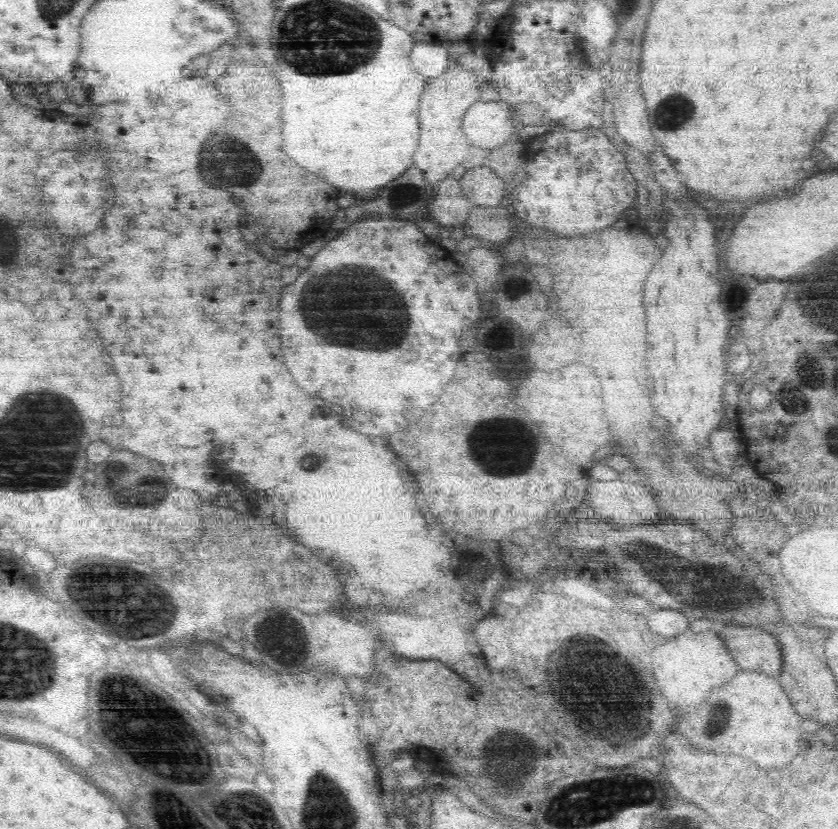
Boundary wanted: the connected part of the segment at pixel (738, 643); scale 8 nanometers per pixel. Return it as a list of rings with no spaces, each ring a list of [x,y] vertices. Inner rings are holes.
[[[736,625],[721,627],[715,632],[725,644],[730,656],[742,670],[756,670],[768,676],[779,676],[782,657],[779,642],[773,634],[756,628],[736,628]]]

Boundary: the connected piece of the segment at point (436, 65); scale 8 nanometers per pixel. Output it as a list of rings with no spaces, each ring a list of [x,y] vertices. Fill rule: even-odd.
[[[435,42],[434,44],[415,44],[411,53],[411,61],[416,72],[427,77],[438,76],[446,70],[452,59],[449,56],[451,46],[445,43]]]

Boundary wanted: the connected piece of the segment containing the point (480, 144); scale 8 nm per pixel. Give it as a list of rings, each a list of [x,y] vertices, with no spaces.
[[[476,101],[461,120],[461,130],[474,152],[484,157],[496,151],[509,138],[518,135],[518,128],[502,102]]]

